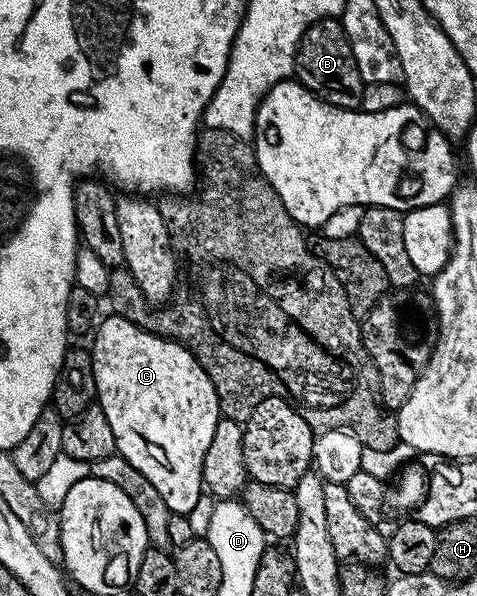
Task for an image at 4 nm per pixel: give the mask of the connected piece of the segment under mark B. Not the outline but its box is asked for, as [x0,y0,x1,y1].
[293,17,366,109]

